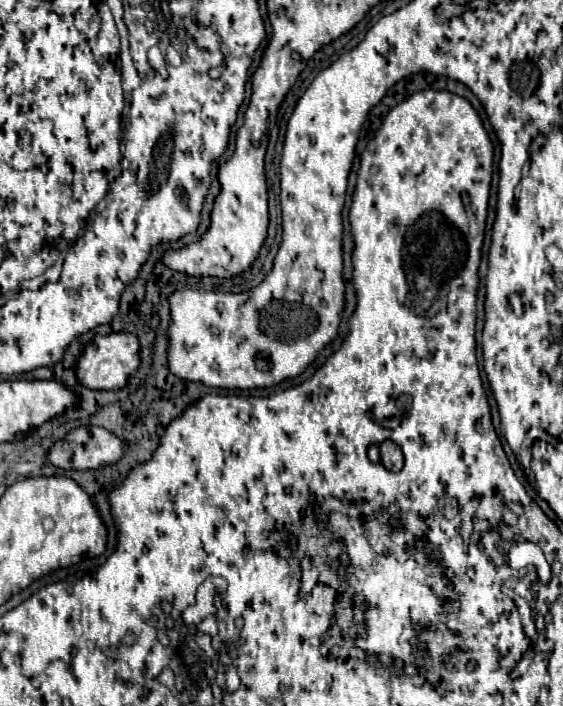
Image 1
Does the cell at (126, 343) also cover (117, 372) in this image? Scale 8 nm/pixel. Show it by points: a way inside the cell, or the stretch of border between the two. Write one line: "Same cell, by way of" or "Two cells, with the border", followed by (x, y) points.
Same cell, by way of (115, 365)

